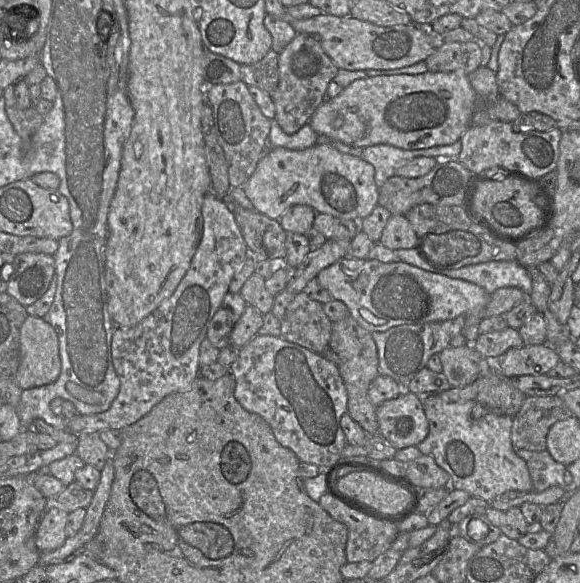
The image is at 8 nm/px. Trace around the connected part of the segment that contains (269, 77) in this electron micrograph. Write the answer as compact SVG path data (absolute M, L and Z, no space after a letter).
M272 49L257 63L240 65L240 81L255 86L272 97L278 85L278 57Z

